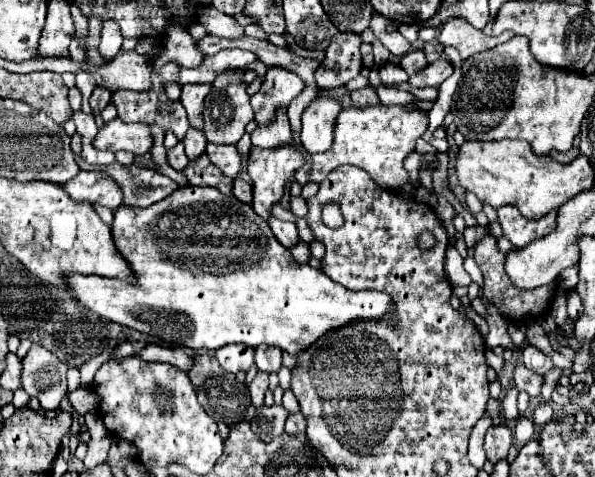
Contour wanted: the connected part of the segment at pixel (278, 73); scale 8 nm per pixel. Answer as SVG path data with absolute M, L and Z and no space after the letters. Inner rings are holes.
M269 67L267 77L259 89L251 97L251 105L255 111L255 121L265 125L265 121L273 121L277 109L287 109L289 103L305 89L305 83L293 71L281 67Z

